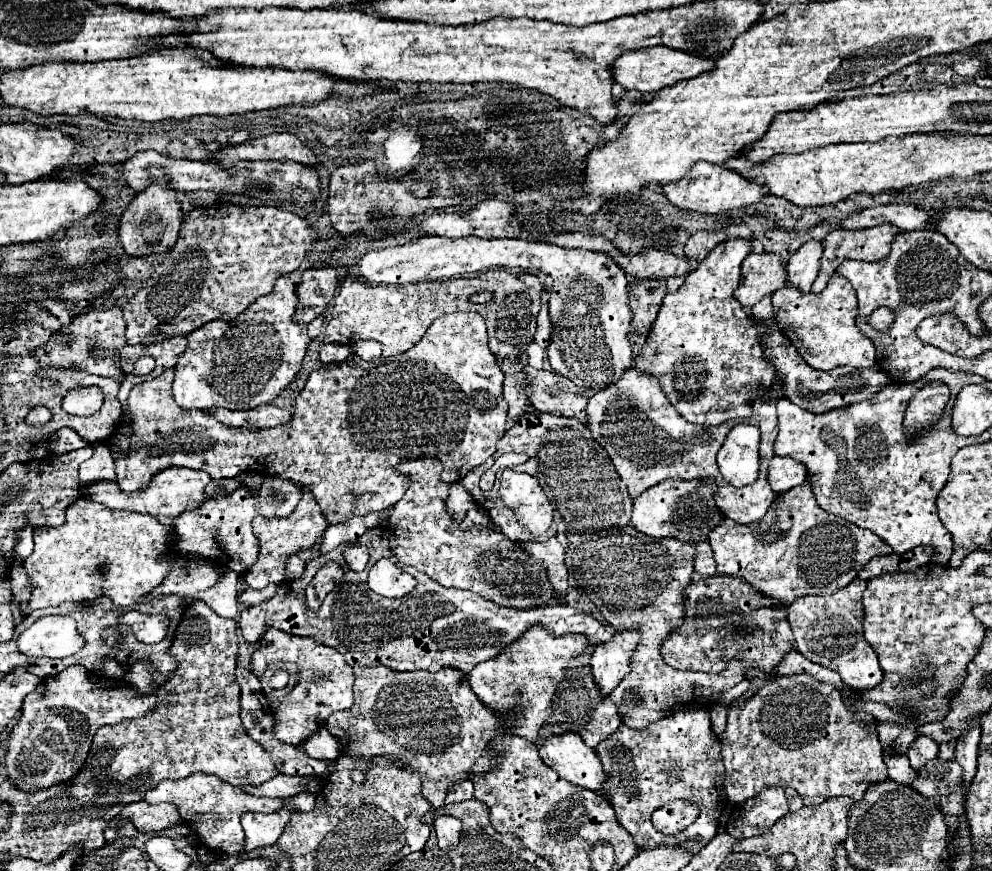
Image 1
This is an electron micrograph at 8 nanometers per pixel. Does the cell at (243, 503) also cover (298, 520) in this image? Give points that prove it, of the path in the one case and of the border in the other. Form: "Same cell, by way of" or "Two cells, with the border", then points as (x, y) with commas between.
Two cells, with the border (257, 536), (257, 534), (254, 534), (253, 529), (253, 521), (256, 516), (286, 517), (292, 514), (303, 493)

